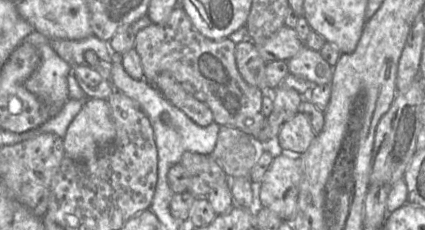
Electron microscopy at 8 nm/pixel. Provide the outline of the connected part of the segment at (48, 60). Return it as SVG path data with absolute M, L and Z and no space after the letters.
M35 31L25 42L32 44L40 55L40 64L25 81L25 88L44 102L52 118L70 99L67 78L74 76L71 65L59 57L43 34Z

